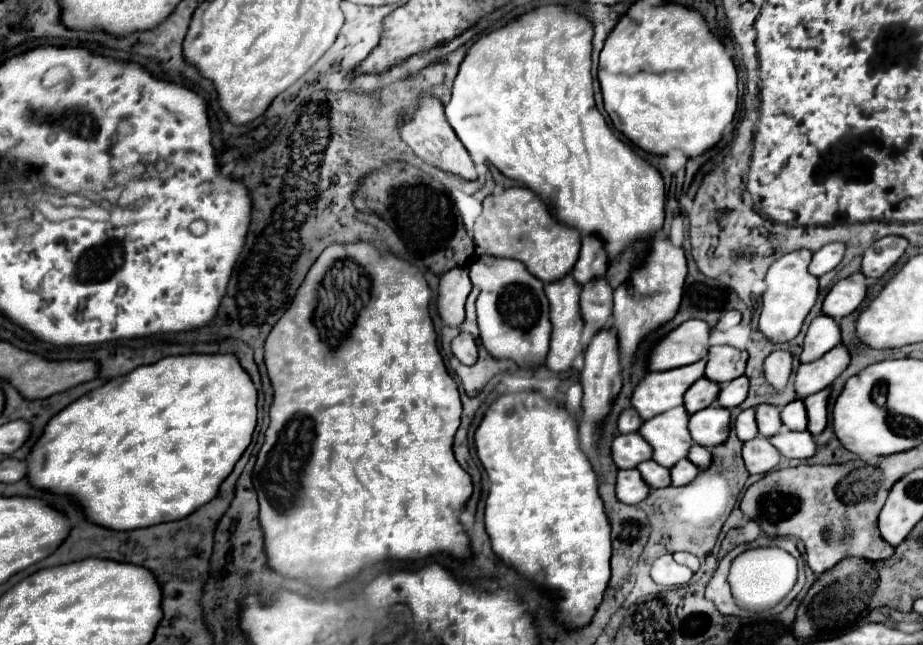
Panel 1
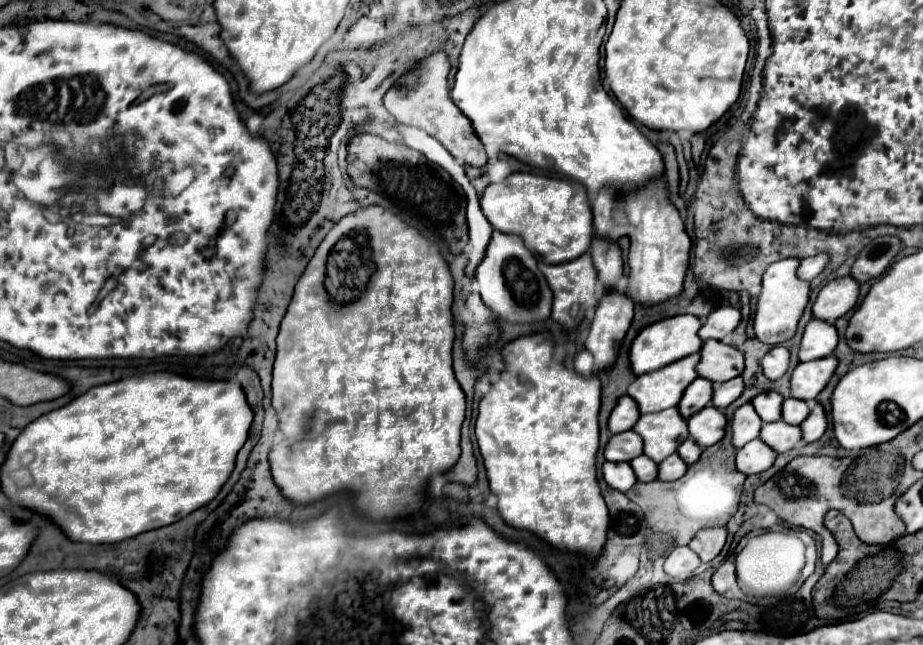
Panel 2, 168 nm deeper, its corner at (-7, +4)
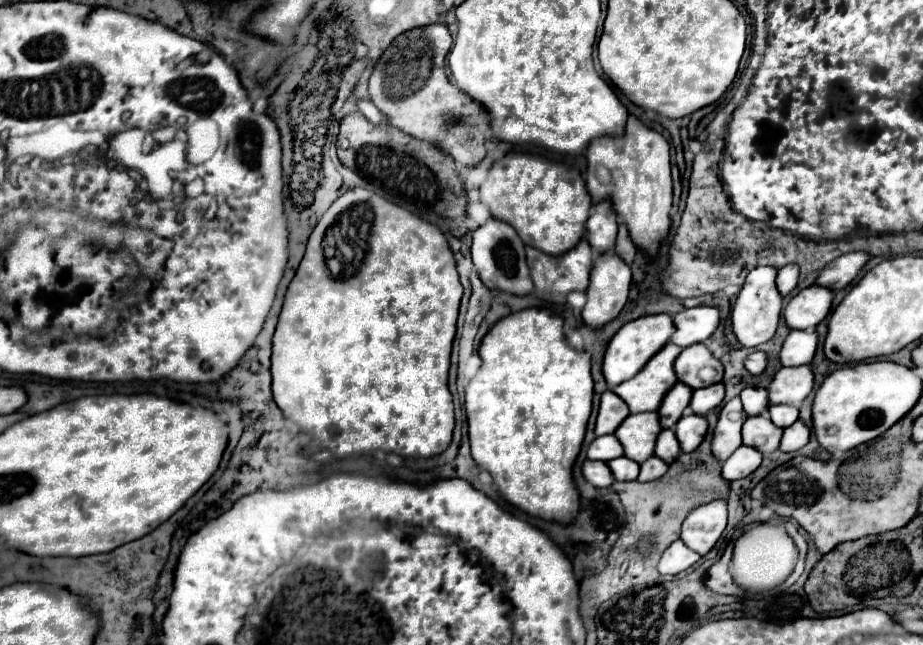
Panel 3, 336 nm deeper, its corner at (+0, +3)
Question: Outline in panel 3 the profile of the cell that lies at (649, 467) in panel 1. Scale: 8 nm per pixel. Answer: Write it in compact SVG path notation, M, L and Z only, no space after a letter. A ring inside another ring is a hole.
M616 457L608 461L608 467L612 469L612 475L616 481L634 481L640 471L640 465L634 461L628 461L626 457Z

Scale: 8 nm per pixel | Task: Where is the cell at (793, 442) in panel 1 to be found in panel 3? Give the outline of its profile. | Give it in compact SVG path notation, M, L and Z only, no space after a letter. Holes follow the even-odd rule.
M768 411L746 417L742 425L742 443L762 453L776 451L780 445L780 437L782 437L782 429L772 423Z

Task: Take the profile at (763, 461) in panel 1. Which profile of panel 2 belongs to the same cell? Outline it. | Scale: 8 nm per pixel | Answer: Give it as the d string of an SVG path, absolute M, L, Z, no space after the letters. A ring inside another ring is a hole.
M751 440L737 452L737 468L743 474L759 474L773 466L777 452L769 448L763 440Z

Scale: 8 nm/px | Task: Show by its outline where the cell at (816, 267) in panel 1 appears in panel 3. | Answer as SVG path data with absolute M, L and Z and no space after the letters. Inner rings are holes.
M786 265L782 269L778 269L778 277L776 277L776 287L782 295L788 295L796 283L798 283L798 267L796 265Z

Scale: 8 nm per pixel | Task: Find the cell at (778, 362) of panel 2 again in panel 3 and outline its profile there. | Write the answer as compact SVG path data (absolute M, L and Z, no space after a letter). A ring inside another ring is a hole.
M762 351L750 353L744 365L746 365L746 369L748 369L752 375L760 375L760 373L766 369L766 353L762 353Z

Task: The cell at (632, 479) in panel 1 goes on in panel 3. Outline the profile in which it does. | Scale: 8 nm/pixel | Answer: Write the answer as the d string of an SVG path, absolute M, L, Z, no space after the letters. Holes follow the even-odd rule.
M586 459L582 463L582 475L592 485L608 485L610 487L614 483L614 477L612 477L608 465L602 463L602 461L590 461L590 459Z

